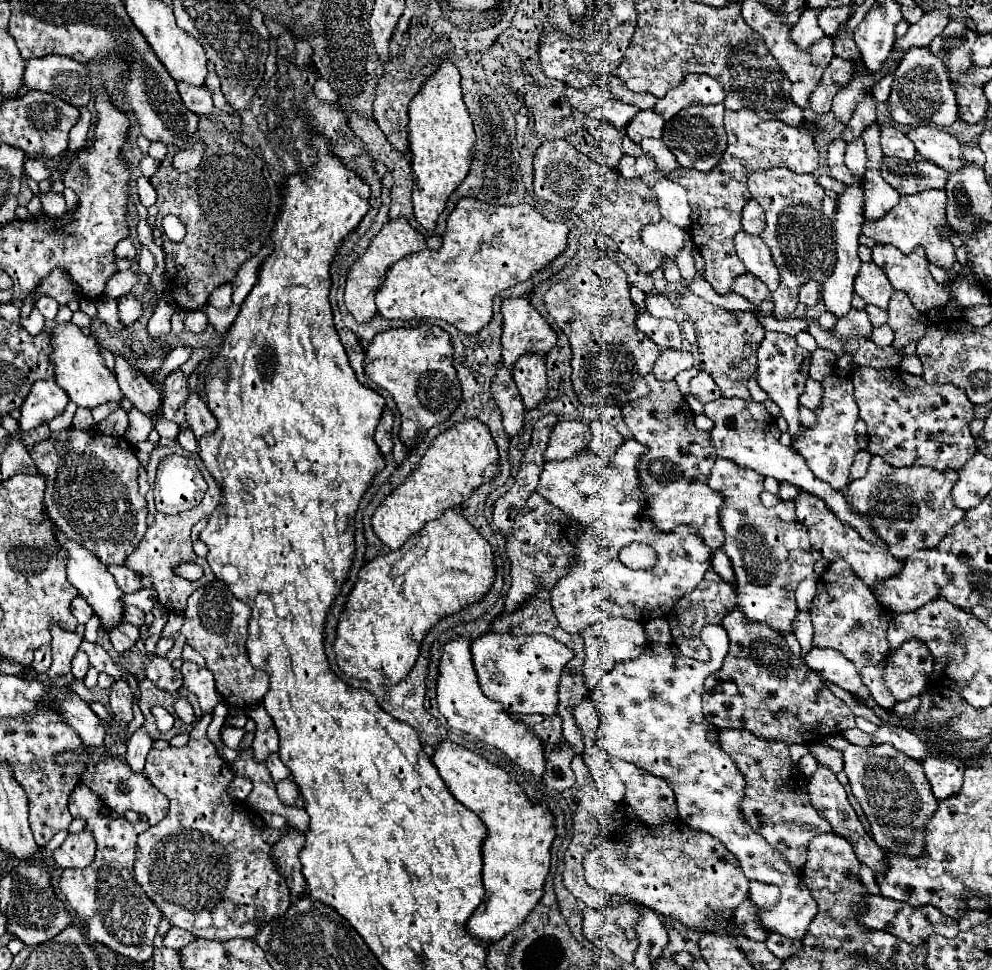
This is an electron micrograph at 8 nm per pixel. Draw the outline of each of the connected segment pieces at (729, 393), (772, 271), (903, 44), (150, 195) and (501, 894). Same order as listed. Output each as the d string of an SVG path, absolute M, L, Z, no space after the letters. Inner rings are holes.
M680 289L680 305L688 313L688 321L698 329L698 361L696 365L706 371L722 391L722 397L740 397L750 401L750 391L746 387L746 377L752 375L756 367L756 351L764 339L764 327L758 323L754 313L736 311L730 313L722 307L696 297L688 289Z
M740 231L734 237L734 245L736 245L736 253L744 261L746 269L754 277L764 281L766 287L776 289L780 283L780 277L778 277L778 269L772 261L772 255L770 255L770 249L766 247L766 243L756 235Z
M944 9L926 11L918 23L910 25L910 29L904 37L896 39L890 59L902 59L910 47L930 45L930 41L942 33L942 29L948 25L948 21L950 21L950 15Z
M146 177L138 179L138 197L140 197L140 203L146 205L146 207L156 203L156 191L154 191L154 187L150 185L150 181Z
M442 741L436 747L434 765L448 785L454 799L472 810L488 827L488 841L484 841L484 889L486 895L480 907L468 921L468 931L484 941L500 941L518 929L528 913L538 905L544 893L544 879L550 871L550 845L556 837L554 815L550 809L536 807L524 789L498 765L486 761L482 755Z

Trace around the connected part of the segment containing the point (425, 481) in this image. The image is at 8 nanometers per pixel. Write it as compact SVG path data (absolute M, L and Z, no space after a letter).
M470 419L438 435L426 451L420 467L376 509L372 527L388 549L396 551L408 537L418 533L430 519L438 519L446 509L460 507L474 489L490 483L498 475L498 449L486 423Z

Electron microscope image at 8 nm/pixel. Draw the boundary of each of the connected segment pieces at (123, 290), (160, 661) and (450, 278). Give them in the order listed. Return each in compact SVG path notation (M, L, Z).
M120 271L116 273L110 281L108 281L108 287L106 287L106 297L108 299L116 299L120 295L126 295L132 291L132 287L138 283L138 273L134 271Z
M154 657L146 667L146 677L156 683L156 687L178 693L182 687L182 673L172 667L172 663L166 657Z
M462 199L448 217L448 227L438 251L420 251L394 263L386 275L384 285L376 295L378 313L384 319L444 319L462 333L478 333L492 319L494 297L534 273L546 269L562 251L566 251L566 223L548 221L530 205L500 207L482 203L478 199Z

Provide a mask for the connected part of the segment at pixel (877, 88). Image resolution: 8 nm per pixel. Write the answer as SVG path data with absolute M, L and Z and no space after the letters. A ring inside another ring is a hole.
M890 69L890 73L886 73L886 77L882 77L882 81L878 81L878 85L874 85L872 89L872 95L876 101L884 103L890 95L890 85L892 85L892 79L894 79L894 69Z

